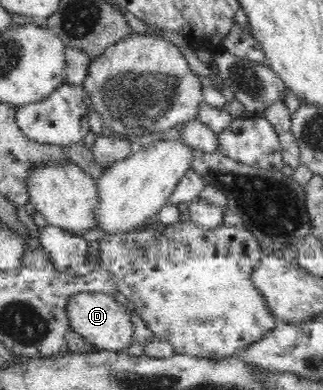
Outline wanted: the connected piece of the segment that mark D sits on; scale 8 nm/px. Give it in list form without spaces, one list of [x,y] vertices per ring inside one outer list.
[[[79,294],[69,303],[69,317],[72,330],[84,337],[97,351],[109,350],[123,352],[136,344],[134,323],[136,317],[128,313],[124,305],[120,305],[114,297],[105,294]]]

